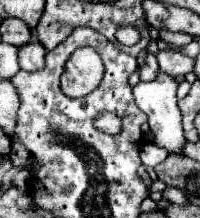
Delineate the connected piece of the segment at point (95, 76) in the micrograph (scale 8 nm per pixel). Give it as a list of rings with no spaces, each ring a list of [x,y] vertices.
[[[77,48],[63,68],[60,87],[69,98],[81,98],[91,93],[103,78],[103,62],[93,48]]]

